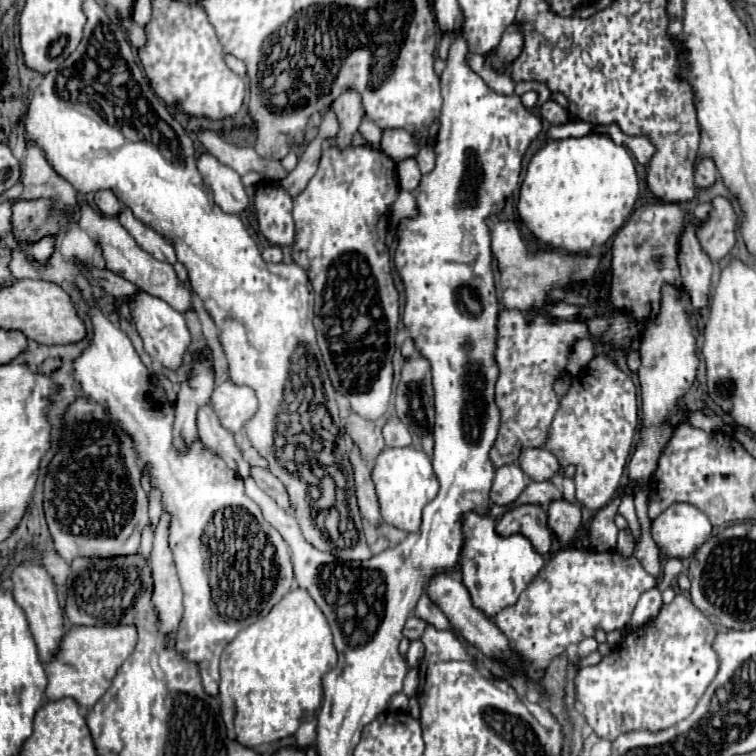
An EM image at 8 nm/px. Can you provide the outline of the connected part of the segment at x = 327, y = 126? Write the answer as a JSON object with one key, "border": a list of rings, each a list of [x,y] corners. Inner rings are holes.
{"border":[[[326,109],[322,113],[322,123],[320,123],[318,129],[320,129],[320,133],[318,133],[320,139],[330,139],[340,131],[340,121],[338,121],[334,109]]]}

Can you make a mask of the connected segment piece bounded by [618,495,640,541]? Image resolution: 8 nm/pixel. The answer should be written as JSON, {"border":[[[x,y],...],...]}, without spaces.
{"border":[[[630,495],[624,496],[618,507],[618,513],[625,517],[628,522],[629,528],[634,535],[634,539],[636,539],[637,541],[640,538],[640,524],[638,523],[634,503],[630,502]]]}

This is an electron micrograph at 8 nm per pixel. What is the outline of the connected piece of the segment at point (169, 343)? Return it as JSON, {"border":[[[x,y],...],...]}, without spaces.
{"border":[[[138,291],[136,297],[128,303],[132,309],[132,319],[136,321],[136,329],[144,341],[144,349],[158,361],[162,363],[162,367],[176,371],[182,365],[182,359],[192,343],[192,335],[186,327],[186,321],[182,317],[182,313],[174,311],[166,301],[158,299],[158,297],[150,297],[144,291]]]}

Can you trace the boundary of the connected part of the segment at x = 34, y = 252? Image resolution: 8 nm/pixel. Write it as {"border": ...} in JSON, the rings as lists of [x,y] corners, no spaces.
{"border":[[[46,235],[38,241],[30,241],[30,243],[18,243],[16,249],[22,251],[22,255],[28,259],[28,261],[36,261],[40,265],[46,265],[54,253],[54,241],[56,237],[54,235]]]}

